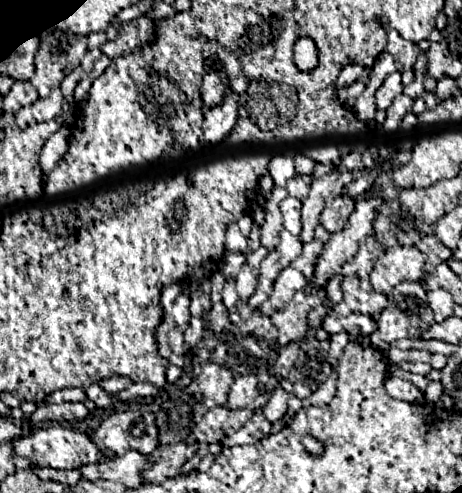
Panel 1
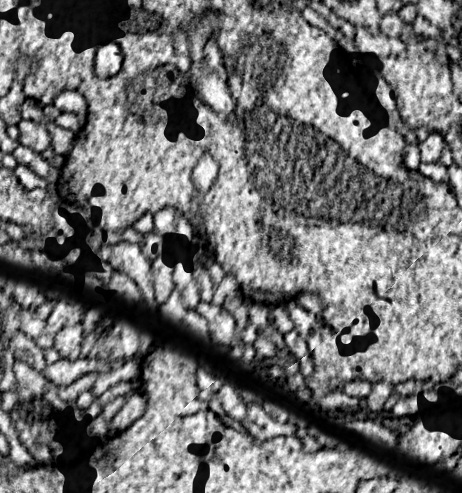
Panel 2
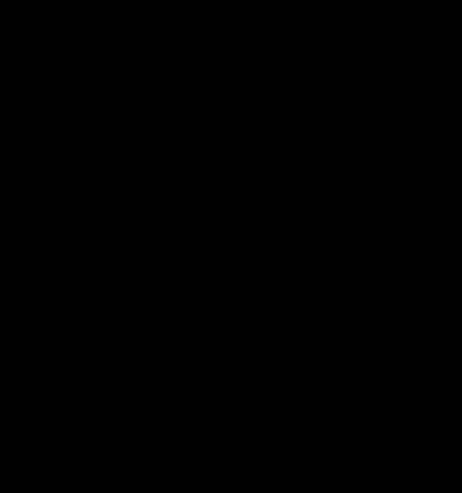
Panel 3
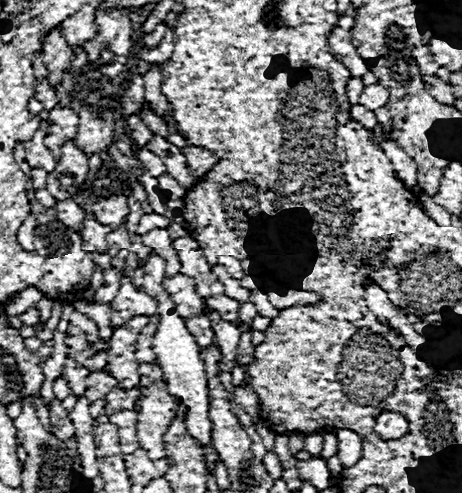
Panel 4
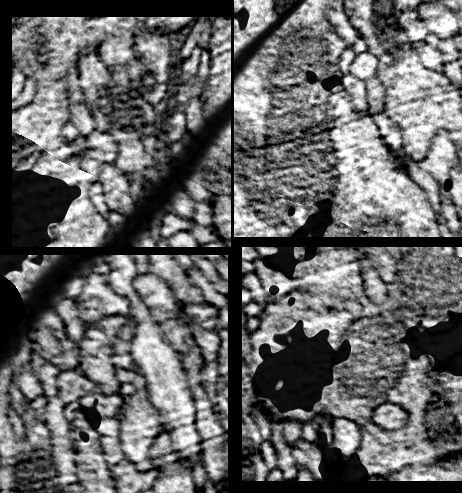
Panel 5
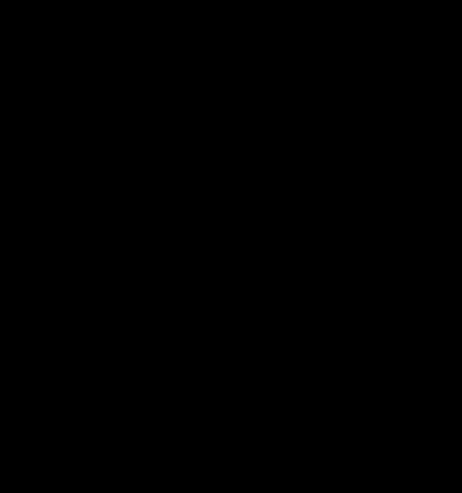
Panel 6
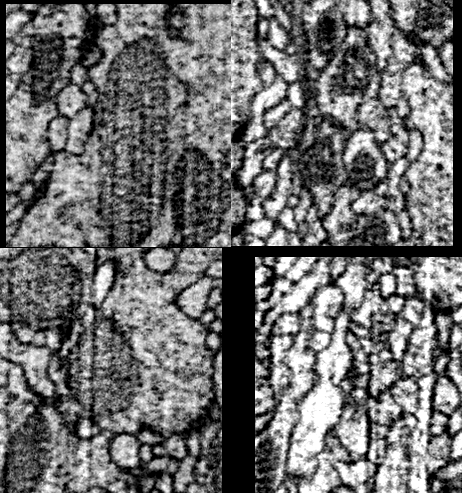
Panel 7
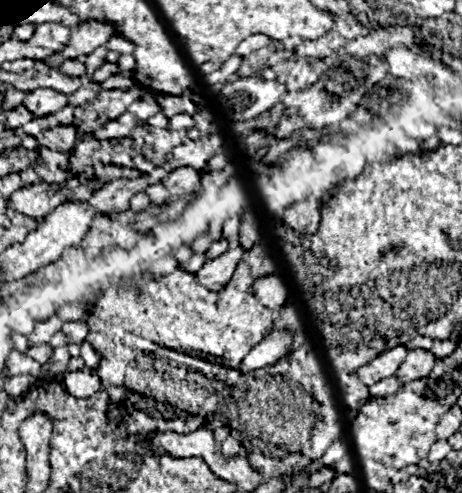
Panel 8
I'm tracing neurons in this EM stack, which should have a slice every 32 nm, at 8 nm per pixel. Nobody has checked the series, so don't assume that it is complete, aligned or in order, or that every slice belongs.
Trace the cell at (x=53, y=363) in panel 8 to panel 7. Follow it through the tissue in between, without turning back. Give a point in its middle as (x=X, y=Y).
(x=156, y=466)

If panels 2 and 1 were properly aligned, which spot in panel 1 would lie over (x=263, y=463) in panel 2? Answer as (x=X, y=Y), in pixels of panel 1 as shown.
(x=258, y=467)

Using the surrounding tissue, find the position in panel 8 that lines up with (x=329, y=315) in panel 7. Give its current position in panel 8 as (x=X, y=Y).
(x=166, y=186)

